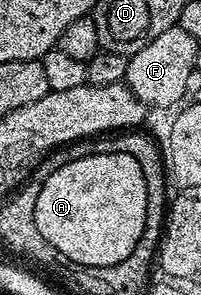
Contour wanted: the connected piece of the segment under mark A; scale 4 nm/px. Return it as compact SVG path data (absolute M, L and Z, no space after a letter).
M125 153L93 154L66 163L41 186L41 194L37 194L35 225L43 235L43 241L56 253L59 251L67 262L84 268L104 268L133 254L133 246L137 246L137 238L141 238L141 230L145 230L148 207L145 174L137 156Z

